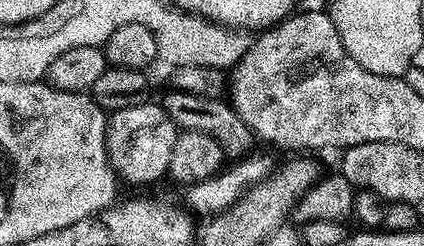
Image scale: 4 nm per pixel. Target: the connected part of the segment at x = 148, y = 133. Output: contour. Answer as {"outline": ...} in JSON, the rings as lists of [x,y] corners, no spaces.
{"outline":[[[147,102],[128,106],[128,110],[109,113],[106,122],[106,159],[119,181],[150,184],[166,176],[168,158],[179,134],[174,119],[162,109],[161,103]]]}

